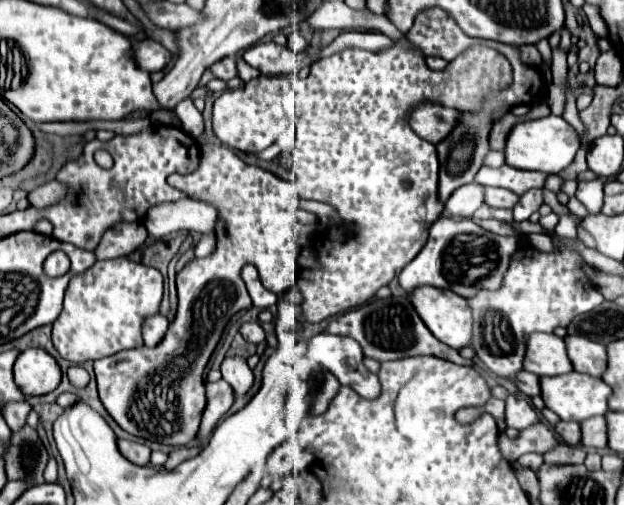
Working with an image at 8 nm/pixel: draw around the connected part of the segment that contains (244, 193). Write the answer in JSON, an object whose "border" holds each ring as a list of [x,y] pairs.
{"border":[[[211,145],[211,147],[201,147],[209,151],[201,151],[201,165],[189,175],[171,175],[167,181],[171,187],[179,189],[191,199],[205,201],[213,205],[218,211],[217,223],[215,223],[215,251],[205,257],[197,259],[193,257],[179,273],[177,273],[177,291],[179,291],[179,307],[175,321],[169,325],[169,331],[165,339],[155,347],[139,347],[139,349],[129,349],[121,351],[117,355],[103,357],[99,361],[94,361],[93,368],[99,389],[99,399],[107,413],[117,421],[119,427],[123,427],[127,433],[173,445],[173,447],[183,447],[193,443],[201,415],[205,409],[205,385],[203,385],[203,369],[227,325],[227,321],[237,313],[245,309],[245,283],[241,281],[241,267],[245,263],[255,263],[257,271],[261,271],[265,283],[267,283],[267,273],[271,273],[271,283],[281,281],[279,289],[273,289],[277,285],[267,287],[275,293],[285,293],[293,285],[297,285],[299,279],[299,267],[297,259],[301,253],[301,247],[309,243],[309,239],[315,235],[317,227],[315,225],[301,225],[297,219],[297,209],[299,209],[299,195],[293,187],[291,181],[279,179],[277,175],[243,163],[237,155],[223,145]]]}

